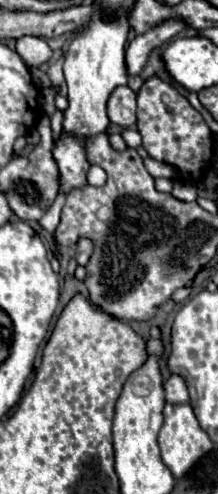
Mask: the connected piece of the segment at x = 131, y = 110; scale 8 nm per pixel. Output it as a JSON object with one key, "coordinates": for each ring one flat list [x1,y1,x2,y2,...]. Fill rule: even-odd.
{"coordinates":[[116,87,108,99,108,117,120,127,136,125,136,93,128,87]]}

